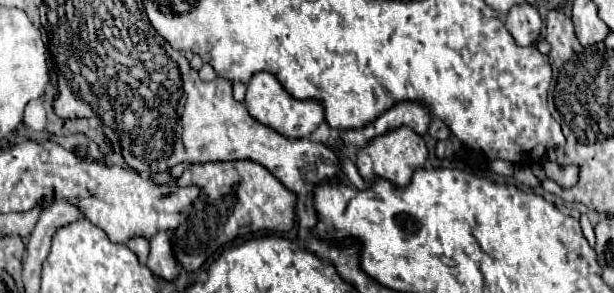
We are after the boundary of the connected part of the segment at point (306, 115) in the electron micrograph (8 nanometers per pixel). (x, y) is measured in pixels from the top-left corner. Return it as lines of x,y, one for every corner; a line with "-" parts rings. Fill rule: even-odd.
257,72
251,78
251,82
247,84
245,106
259,124
273,128
275,132
287,138
309,138
317,130
317,126
325,120
325,110
319,100
295,100
269,72

